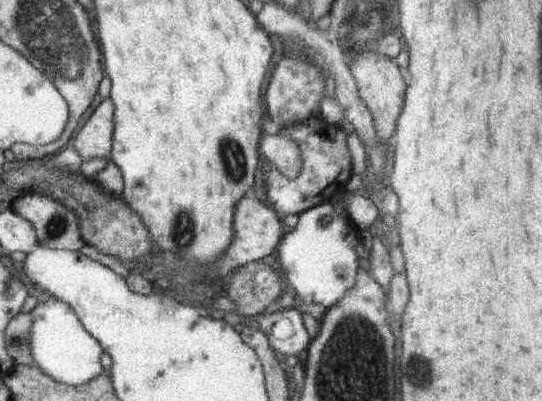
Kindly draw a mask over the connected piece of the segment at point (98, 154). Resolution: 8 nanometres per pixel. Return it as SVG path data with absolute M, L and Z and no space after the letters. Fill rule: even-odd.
M103 98L85 125L80 127L72 148L82 161L96 158L109 161L114 132L114 113L111 98Z

